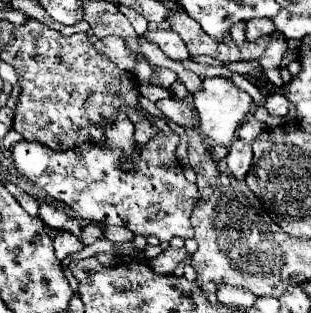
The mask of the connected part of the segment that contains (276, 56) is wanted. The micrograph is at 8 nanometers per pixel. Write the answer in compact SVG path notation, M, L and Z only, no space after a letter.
M277 36L269 42L269 48L265 50L265 54L257 60L261 64L263 70L269 70L269 68L281 68L281 61L283 56L287 52L287 40L283 36Z

